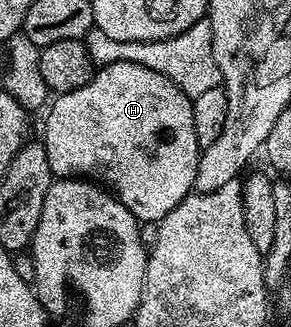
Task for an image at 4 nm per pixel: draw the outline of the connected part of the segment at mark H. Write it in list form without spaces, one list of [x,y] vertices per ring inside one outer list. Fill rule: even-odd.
[[[119,62],[118,64],[99,67],[93,73],[88,83],[76,91],[66,92],[65,94],[53,97],[50,105],[47,107],[46,113],[48,112],[48,115],[44,118],[44,138],[42,137],[42,145],[48,157],[48,163],[50,164],[53,175],[57,179],[83,179],[87,176],[89,179],[99,180],[105,187],[110,188],[111,193],[116,195],[116,199],[132,213],[137,222],[141,224],[147,224],[147,222],[152,222],[151,224],[160,223],[166,215],[174,212],[174,208],[178,208],[178,204],[182,204],[184,198],[187,198],[189,194],[193,193],[196,185],[196,173],[198,172],[202,149],[195,135],[192,103],[193,99],[189,98],[187,94],[184,94],[182,88],[178,88],[173,82],[166,80],[166,76],[162,76],[142,64]]]

